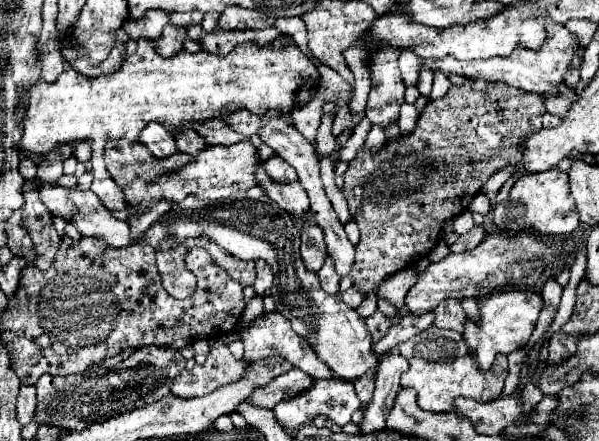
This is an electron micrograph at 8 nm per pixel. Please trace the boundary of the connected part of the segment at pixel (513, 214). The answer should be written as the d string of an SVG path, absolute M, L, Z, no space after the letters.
M551 168L547 172L521 176L513 184L509 198L491 210L491 220L495 224L495 230L501 234L531 232L535 236L553 238L559 234L573 232L579 226L579 214L575 210L575 202L573 202L571 194L569 194L567 172Z

